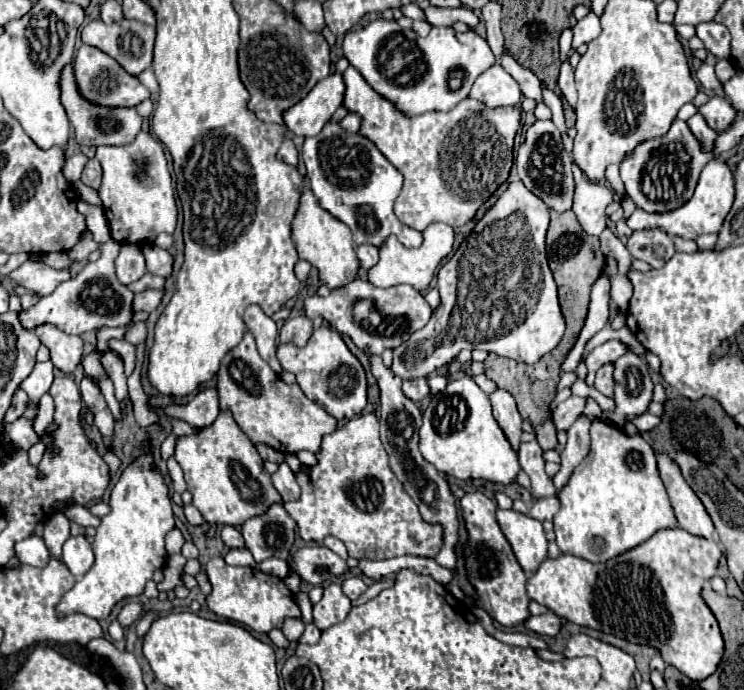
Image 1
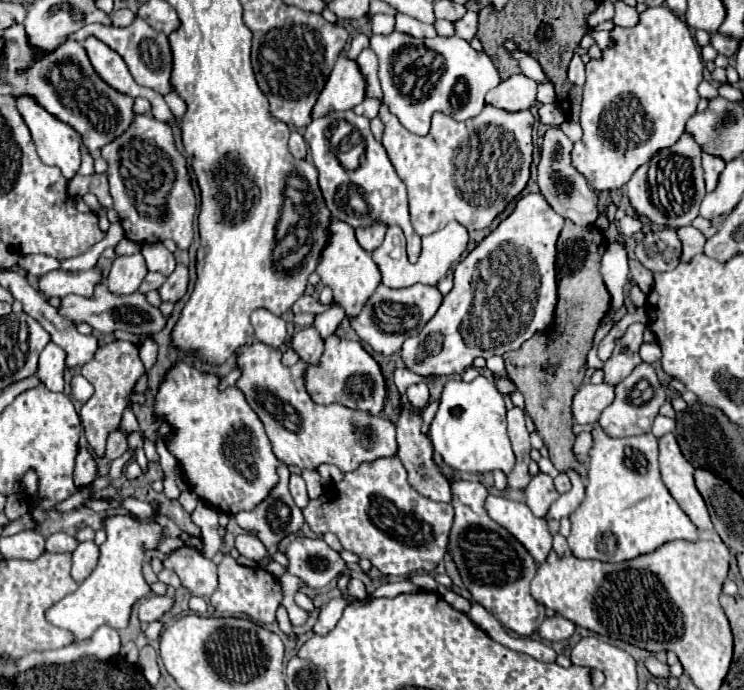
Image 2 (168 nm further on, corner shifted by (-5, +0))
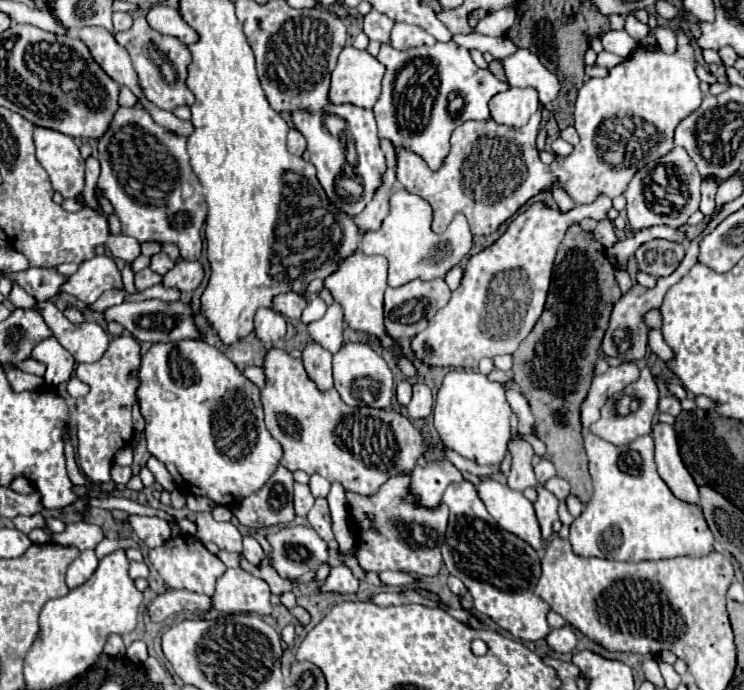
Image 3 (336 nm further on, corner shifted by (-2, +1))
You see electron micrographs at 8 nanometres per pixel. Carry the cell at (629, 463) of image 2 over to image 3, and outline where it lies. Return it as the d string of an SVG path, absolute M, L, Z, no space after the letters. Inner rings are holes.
M589 432L585 434L585 450L589 458L589 474L593 480L593 496L589 504L583 508L581 516L577 516L571 524L569 542L577 556L641 562L641 560L661 560L675 556L705 556L713 550L713 534L707 528L701 508L677 500L657 474L653 460L653 438L649 434L633 440L625 448L619 448Z

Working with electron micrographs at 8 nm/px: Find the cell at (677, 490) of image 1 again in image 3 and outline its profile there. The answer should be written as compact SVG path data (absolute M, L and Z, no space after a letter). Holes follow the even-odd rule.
M655 424L651 436L655 440L657 472L663 478L663 482L679 500L687 504L699 504L697 484L679 456L679 446L677 446L677 436L673 426Z

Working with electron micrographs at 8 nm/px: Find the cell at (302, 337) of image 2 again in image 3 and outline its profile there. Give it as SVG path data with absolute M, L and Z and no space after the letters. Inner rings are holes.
M309 342L303 350L303 364L309 374L309 378L317 384L319 390L333 388L333 378L331 378L331 352L319 346L317 342Z

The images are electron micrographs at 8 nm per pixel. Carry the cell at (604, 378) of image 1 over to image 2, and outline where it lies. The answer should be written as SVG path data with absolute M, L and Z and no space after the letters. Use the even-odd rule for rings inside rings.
M630 325L626 333L620 339L616 339L614 353L604 363L604 381L608 381L610 385L618 385L624 377L632 373L636 365L642 363L638 355L642 345L642 333L644 333L644 325Z

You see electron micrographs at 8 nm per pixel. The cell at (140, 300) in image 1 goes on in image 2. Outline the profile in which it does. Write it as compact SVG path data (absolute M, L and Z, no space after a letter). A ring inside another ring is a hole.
M176 265L174 273L158 289L162 301L178 301L178 299L182 299L186 295L186 291L188 291L188 281L190 281L188 267L186 265Z

